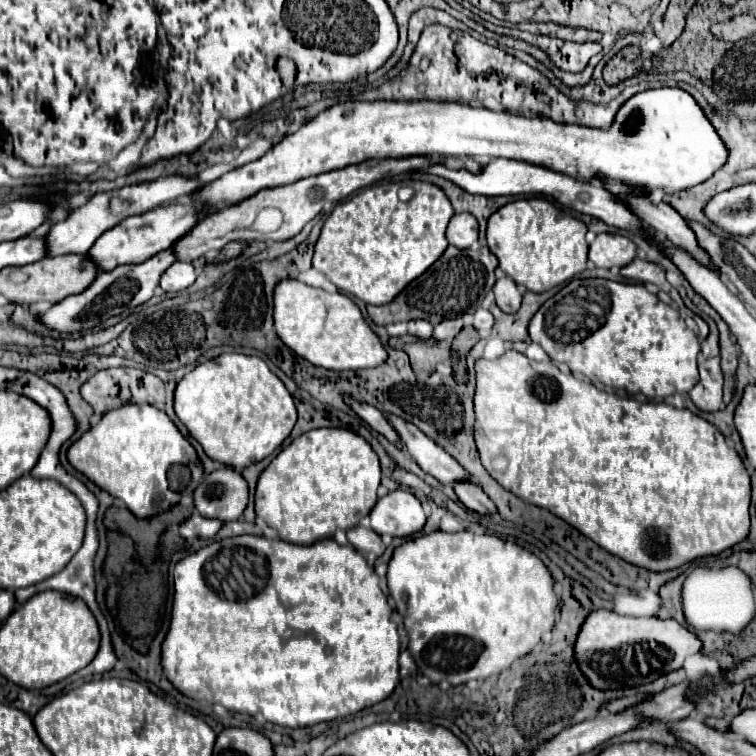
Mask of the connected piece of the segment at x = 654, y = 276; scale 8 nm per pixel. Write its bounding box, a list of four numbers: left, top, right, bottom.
[620,258,670,292]

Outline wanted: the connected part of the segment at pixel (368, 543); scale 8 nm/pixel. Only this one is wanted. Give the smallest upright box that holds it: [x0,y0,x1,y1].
[346,526,386,565]

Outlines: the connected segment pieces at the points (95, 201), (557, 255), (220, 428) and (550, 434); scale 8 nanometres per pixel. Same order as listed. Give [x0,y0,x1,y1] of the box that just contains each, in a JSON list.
[[44,174,202,258],[488,198,588,292],[174,354,296,468],[474,350,750,572]]

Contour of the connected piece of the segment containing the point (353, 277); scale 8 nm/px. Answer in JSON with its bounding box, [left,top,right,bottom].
[312,180,454,306]

